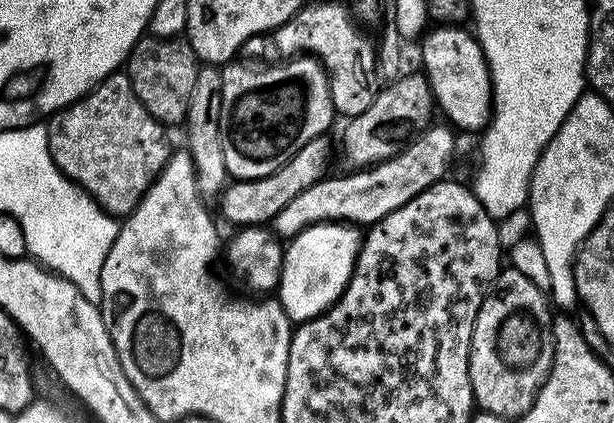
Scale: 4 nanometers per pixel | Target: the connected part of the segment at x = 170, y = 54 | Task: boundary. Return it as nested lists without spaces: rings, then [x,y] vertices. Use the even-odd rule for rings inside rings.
[[[145,34],[132,47],[126,61],[126,75],[130,78],[130,86],[134,86],[134,94],[138,94],[138,102],[165,126],[183,125],[187,121],[190,94],[194,94],[194,82],[200,70],[194,50],[184,38],[171,40]]]

